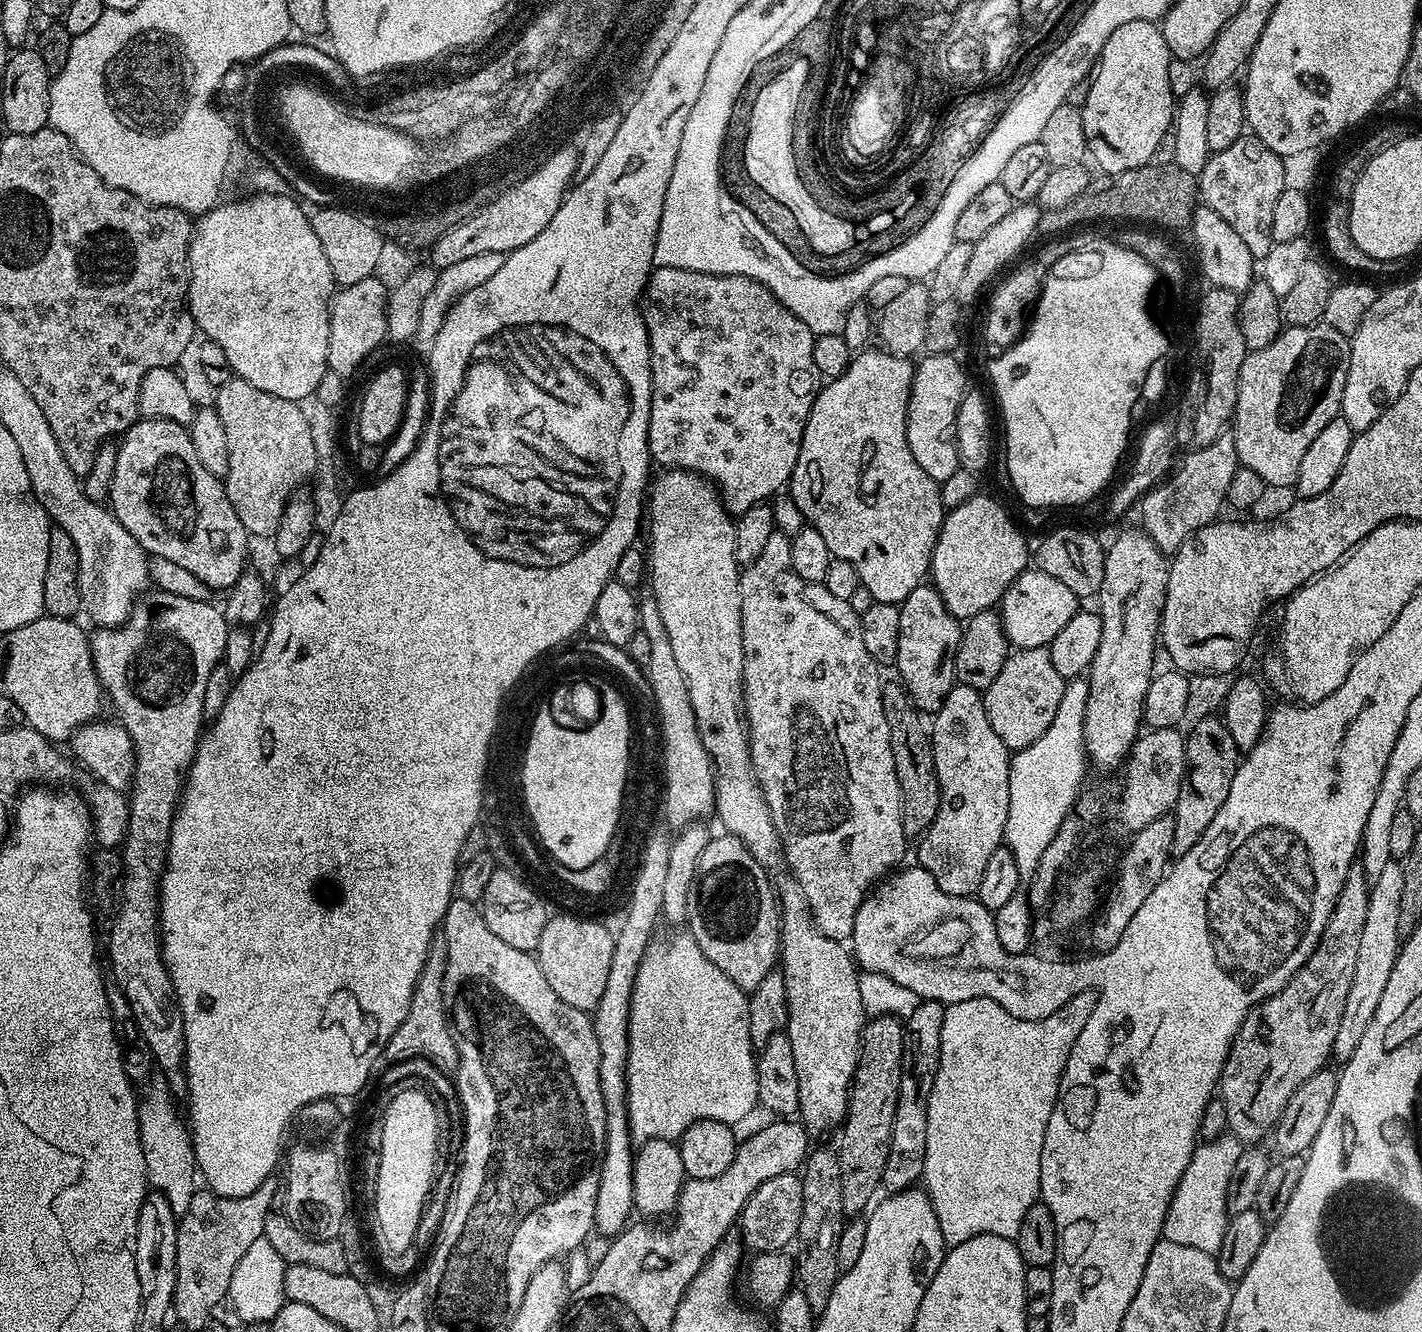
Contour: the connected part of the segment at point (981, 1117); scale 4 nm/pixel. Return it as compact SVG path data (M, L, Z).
M1084 992L1073 995L1063 1015L1057 1014L1045 1020L1023 1020L1014 1018L985 996L970 998L966 1002L949 1004L946 1008L946 1080L948 1076L948 1116L935 1117L934 1142L926 1146L926 1162L922 1177L930 1202L934 1206L934 1214L938 1214L938 1226L942 1226L942 1238L945 1245L951 1246L970 1242L970 1238L978 1238L982 1234L994 1234L998 1238L1015 1240L1018 1230L1022 1230L1022 1218L1026 1218L1026 1210L1040 1200L1040 1171L1042 1170L1042 1142L1046 1138L1046 1122L1050 1122L1050 1114L1056 1105L1060 1089L1060 1075L1064 1073L1066 1058L1072 1049L1072 1043L1082 1030L1086 1018L1090 1018L1093 1006L1096 1005L1096 992Z

